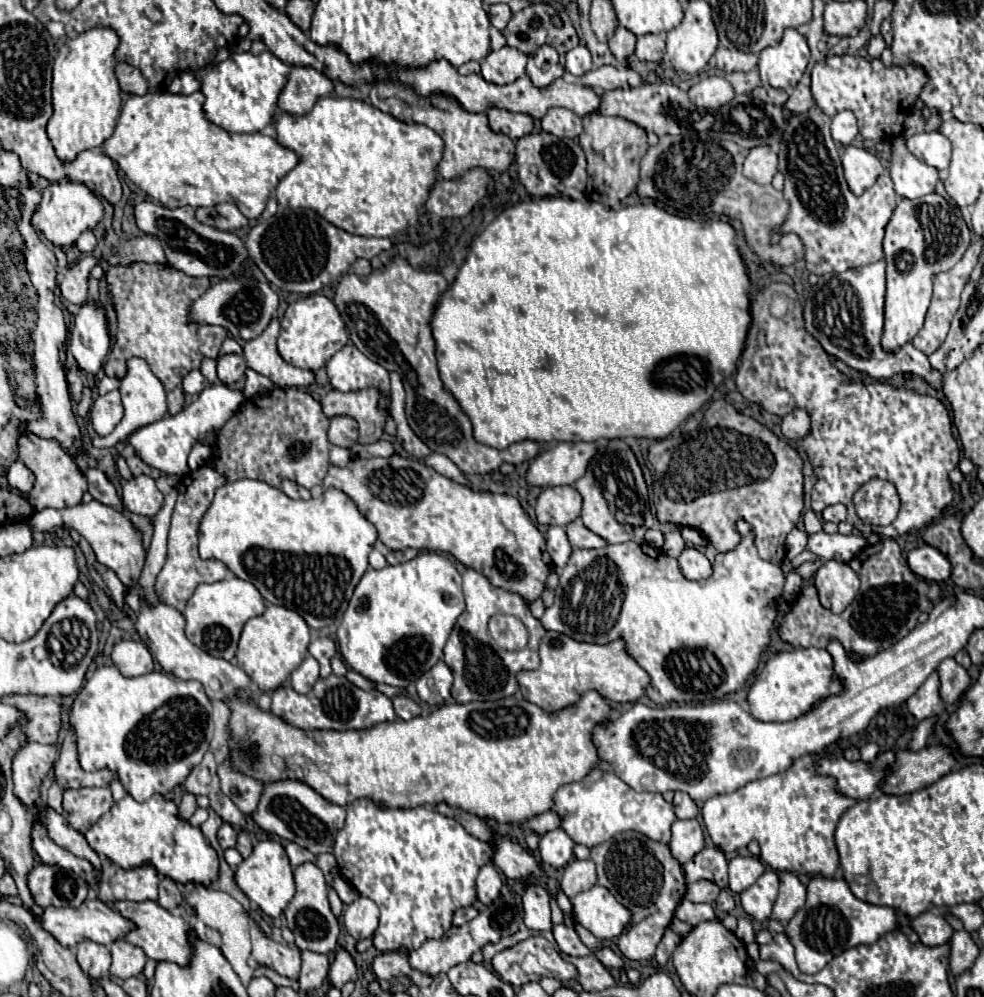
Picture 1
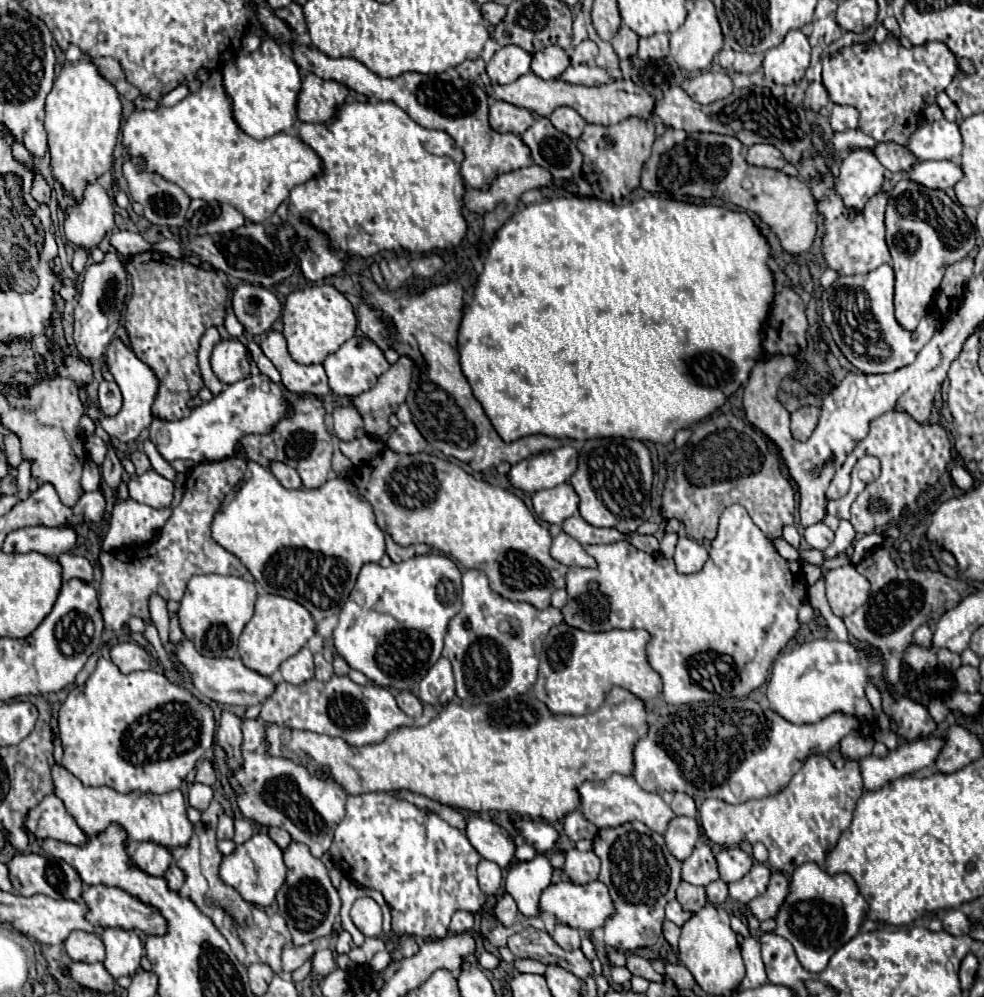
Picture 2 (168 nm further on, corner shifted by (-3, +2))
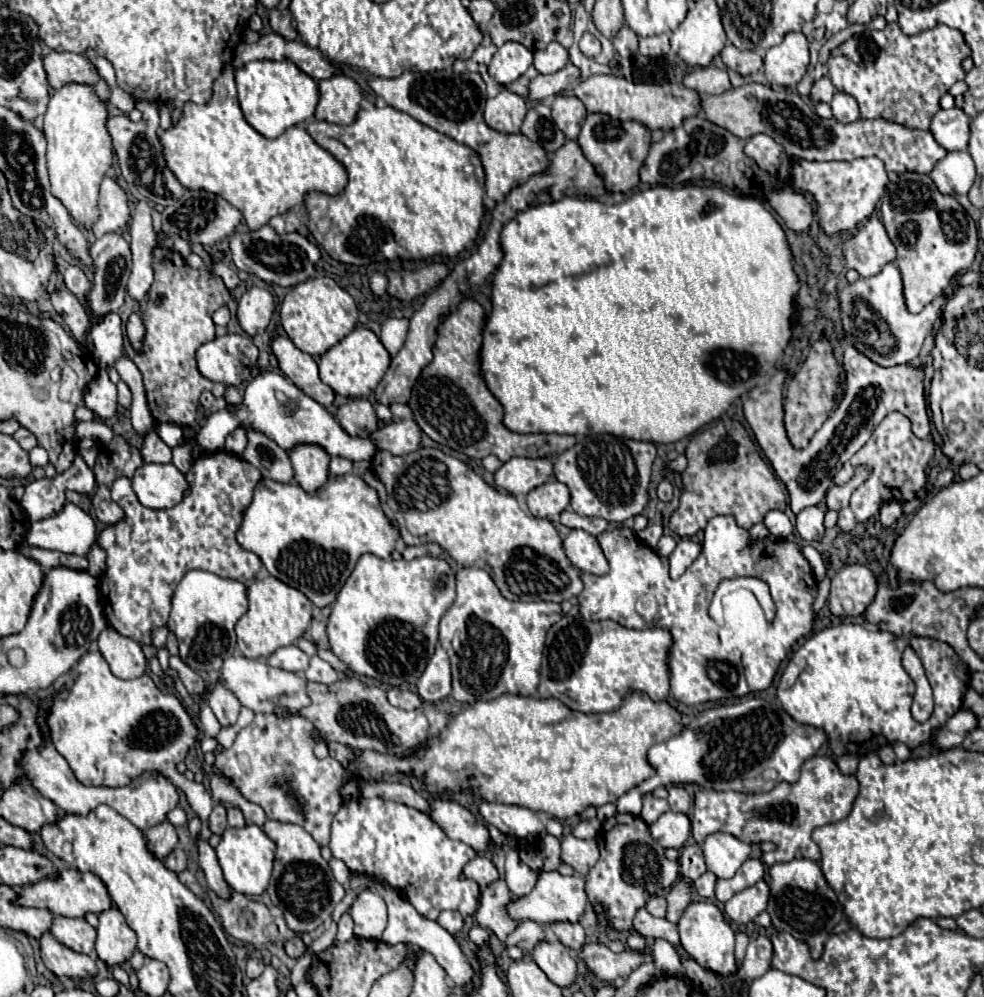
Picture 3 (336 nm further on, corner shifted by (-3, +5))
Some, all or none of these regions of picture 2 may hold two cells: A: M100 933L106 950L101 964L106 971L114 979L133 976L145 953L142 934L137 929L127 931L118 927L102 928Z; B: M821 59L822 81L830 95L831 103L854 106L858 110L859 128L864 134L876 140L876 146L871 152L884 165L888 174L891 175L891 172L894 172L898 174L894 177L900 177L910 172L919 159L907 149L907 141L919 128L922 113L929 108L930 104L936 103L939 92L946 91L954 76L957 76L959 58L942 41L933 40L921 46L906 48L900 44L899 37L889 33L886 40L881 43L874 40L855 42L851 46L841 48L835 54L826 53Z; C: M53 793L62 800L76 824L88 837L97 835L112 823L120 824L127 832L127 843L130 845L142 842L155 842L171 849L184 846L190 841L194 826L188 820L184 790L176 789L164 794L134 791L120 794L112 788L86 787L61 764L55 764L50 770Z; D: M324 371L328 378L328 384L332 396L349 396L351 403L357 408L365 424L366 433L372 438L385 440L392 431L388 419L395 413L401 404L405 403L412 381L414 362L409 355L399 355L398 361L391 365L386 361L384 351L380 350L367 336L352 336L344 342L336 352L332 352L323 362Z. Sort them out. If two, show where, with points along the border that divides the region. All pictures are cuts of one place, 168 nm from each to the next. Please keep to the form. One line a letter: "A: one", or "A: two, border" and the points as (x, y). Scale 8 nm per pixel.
A: one
B: two, border (876, 141), (894, 141), (906, 145)
C: one
D: two, border (390, 364), (387, 370), (368, 389), (350, 398)

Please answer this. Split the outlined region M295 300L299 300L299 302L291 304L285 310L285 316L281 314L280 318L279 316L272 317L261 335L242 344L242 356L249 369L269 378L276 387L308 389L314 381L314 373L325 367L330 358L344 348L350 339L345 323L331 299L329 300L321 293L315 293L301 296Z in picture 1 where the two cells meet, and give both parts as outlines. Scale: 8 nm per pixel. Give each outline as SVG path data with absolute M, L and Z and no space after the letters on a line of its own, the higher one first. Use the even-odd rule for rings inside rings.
M321 293L301 296L280 316L280 331L276 345L279 355L287 364L317 372L330 358L348 344L349 333L335 303Z
M279 316L272 317L262 334L242 344L247 367L274 382L276 387L305 388L314 381L314 372L287 364L277 350L280 331Z

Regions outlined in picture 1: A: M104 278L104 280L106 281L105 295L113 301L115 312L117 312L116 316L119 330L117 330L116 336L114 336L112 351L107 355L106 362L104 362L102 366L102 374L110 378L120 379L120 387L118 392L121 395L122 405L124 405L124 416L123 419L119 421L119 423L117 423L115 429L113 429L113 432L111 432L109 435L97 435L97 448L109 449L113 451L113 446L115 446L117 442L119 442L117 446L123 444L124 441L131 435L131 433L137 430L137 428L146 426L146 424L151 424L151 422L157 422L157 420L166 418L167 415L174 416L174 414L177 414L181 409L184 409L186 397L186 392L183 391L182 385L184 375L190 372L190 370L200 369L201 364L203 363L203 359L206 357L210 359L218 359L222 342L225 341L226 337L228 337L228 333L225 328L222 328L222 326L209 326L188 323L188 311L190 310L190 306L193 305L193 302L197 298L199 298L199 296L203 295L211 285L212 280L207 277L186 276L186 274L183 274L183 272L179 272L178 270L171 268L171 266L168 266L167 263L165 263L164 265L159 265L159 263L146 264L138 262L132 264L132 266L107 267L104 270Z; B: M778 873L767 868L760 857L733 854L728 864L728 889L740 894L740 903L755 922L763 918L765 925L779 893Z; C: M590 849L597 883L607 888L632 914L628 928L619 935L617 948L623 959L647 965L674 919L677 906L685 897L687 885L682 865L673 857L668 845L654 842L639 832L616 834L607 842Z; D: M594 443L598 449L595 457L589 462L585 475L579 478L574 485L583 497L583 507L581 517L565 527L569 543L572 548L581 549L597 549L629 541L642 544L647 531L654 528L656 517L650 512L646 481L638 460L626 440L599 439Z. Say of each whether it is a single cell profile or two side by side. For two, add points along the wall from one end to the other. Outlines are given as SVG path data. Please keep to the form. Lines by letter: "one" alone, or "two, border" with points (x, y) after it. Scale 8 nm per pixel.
A: two, border (121, 379), (126, 372), (126, 364), (133, 357), (140, 357), (164, 387), (168, 414)
B: two, border (767, 868), (748, 887), (739, 893)
C: one
D: two, border (580, 518), (593, 531), (606, 544)

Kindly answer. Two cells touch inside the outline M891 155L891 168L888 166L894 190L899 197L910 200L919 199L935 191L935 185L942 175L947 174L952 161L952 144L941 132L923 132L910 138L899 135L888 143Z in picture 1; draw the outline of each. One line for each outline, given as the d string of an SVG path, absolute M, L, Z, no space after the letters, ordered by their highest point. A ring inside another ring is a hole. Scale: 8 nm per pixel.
M923 132L906 138L907 149L919 161L936 168L941 175L947 174L952 161L952 144L941 132Z
M906 137L892 138L888 145L888 157L891 155L891 168L888 166L888 170L898 196L915 200L932 194L935 185L942 179L941 173L911 154Z

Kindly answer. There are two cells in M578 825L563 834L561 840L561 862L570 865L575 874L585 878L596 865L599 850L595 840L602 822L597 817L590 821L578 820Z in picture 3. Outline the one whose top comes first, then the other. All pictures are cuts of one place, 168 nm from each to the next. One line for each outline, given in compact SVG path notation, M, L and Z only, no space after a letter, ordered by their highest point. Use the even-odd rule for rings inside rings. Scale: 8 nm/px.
M597 817L590 821L578 820L576 823L578 825L574 829L570 829L569 832L574 834L577 839L595 839L598 831L602 829L602 822L598 821Z
M565 832L561 840L561 862L570 865L575 874L585 878L596 865L599 850L595 839L577 839L574 834Z

